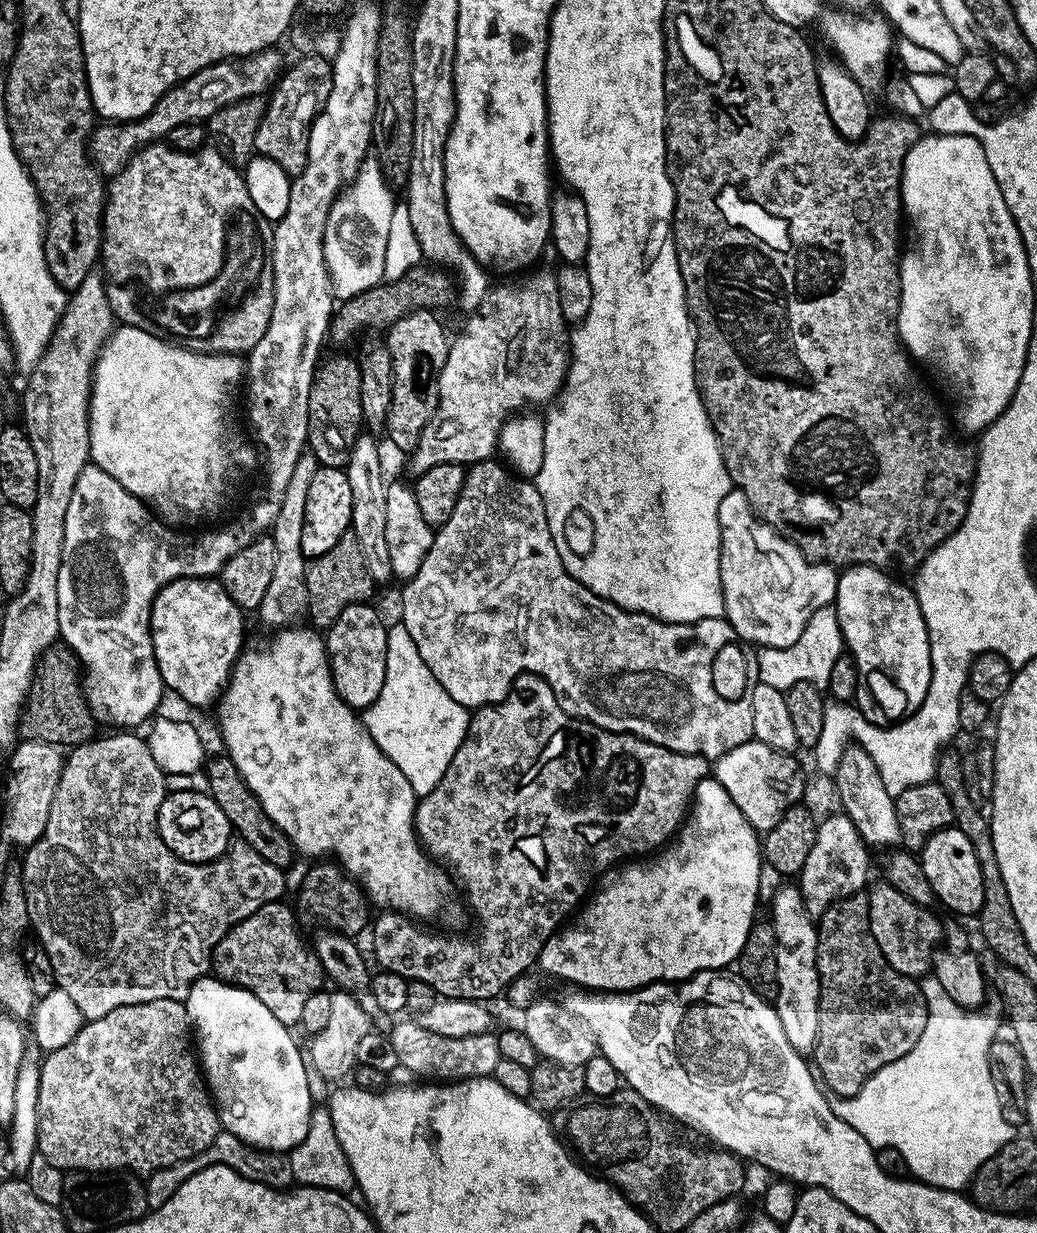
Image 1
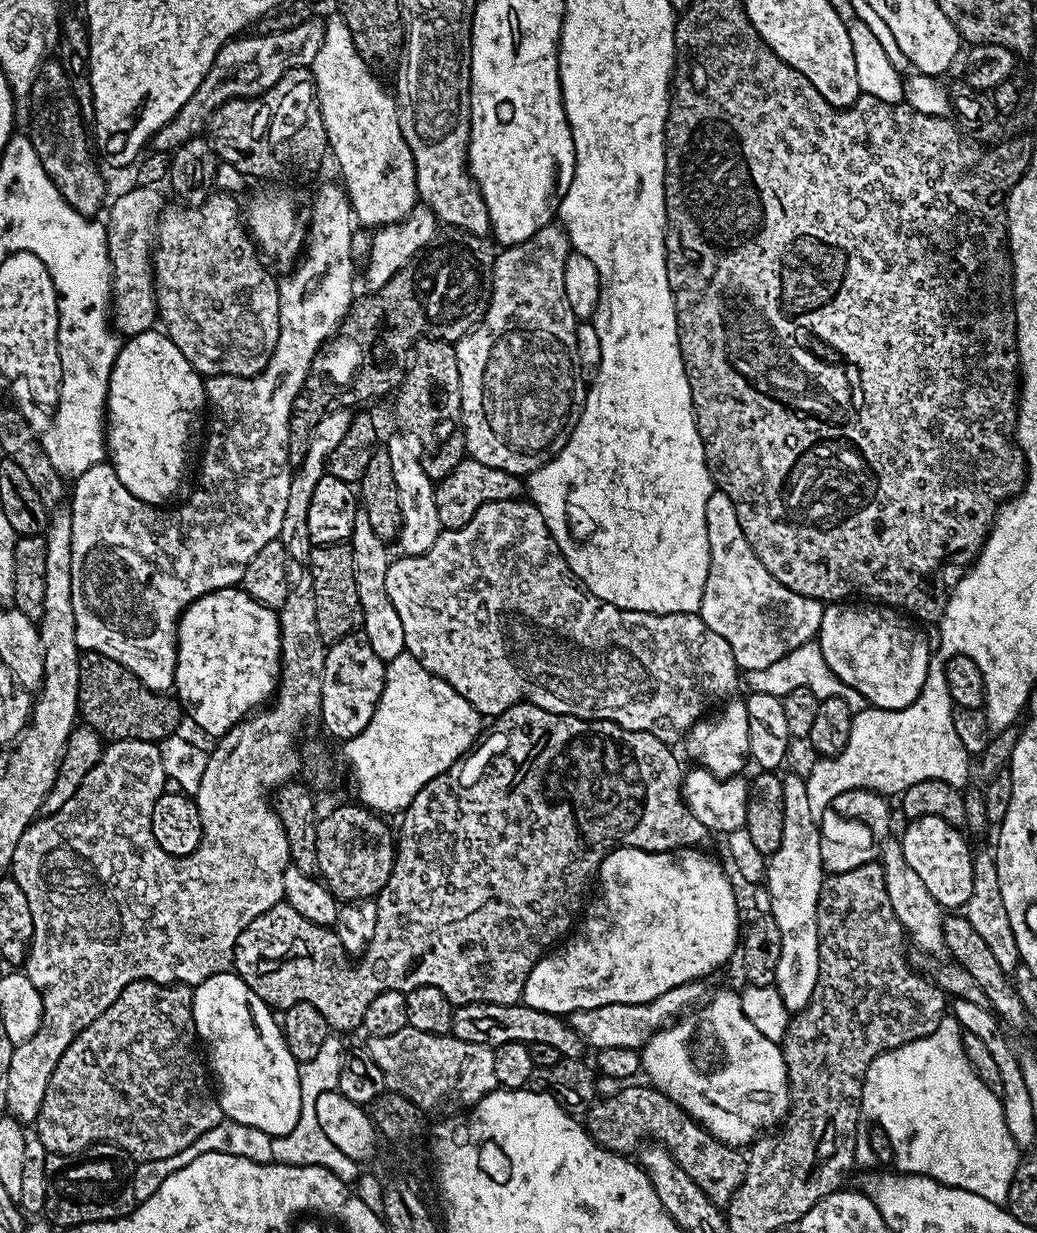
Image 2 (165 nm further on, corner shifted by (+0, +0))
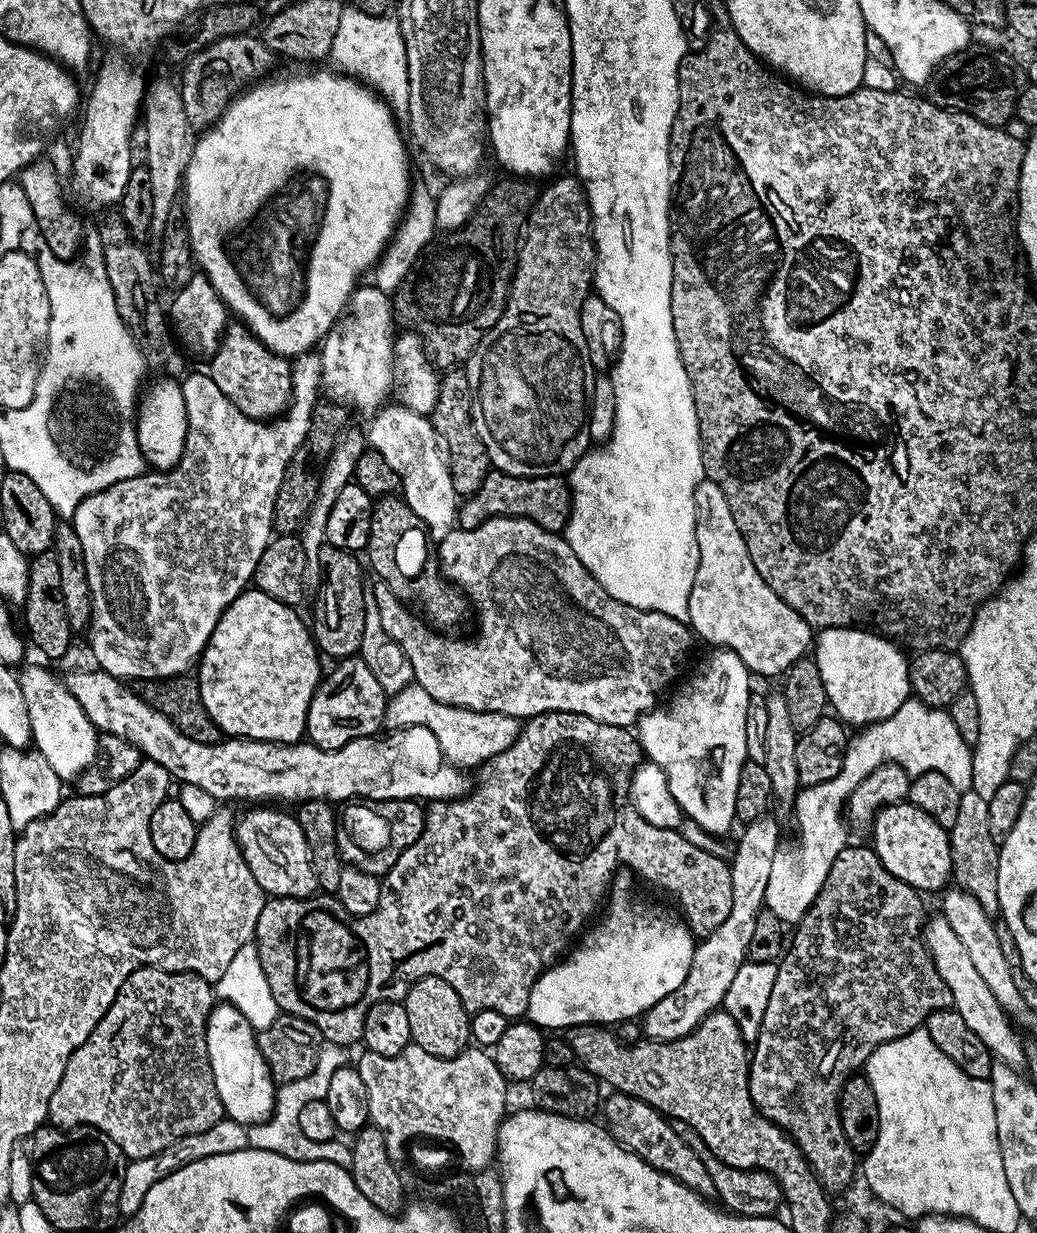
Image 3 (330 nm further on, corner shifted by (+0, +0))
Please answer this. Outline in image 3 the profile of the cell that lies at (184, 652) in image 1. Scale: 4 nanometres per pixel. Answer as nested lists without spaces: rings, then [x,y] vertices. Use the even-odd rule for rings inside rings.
[[[252,586],[241,592],[238,598],[234,598],[234,602],[230,602],[230,606],[222,614],[222,618],[218,618],[218,626],[214,626],[208,644],[200,654],[198,679],[202,690],[202,706],[206,706],[206,714],[210,714],[210,718],[220,727],[220,731],[225,737],[243,738],[245,740],[269,740],[272,744],[299,744],[305,739],[308,731],[310,702],[314,698],[316,687],[322,679],[322,671],[320,672],[322,656],[316,647],[316,641],[309,625],[306,620],[304,624],[303,618],[296,612],[299,611],[293,605],[278,602],[278,598],[270,598],[270,594],[266,594],[260,591],[259,588]]]

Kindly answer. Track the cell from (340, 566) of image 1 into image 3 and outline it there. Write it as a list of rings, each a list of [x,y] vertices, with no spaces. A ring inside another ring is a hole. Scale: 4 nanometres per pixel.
[[[327,542],[321,545],[320,568],[324,571],[324,585],[320,588],[320,601],[316,604],[316,621],[311,621],[310,631],[316,641],[317,649],[325,657],[355,656],[362,646],[362,626],[366,626],[366,602],[364,601],[366,568],[357,553],[335,548],[333,544]]]

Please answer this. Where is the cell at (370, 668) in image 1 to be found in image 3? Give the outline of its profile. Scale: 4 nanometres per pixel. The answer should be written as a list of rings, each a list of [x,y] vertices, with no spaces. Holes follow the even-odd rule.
[[[359,655],[341,659],[332,673],[325,675],[316,687],[308,711],[307,739],[322,750],[338,750],[358,738],[376,736],[384,724],[389,697],[373,671]]]

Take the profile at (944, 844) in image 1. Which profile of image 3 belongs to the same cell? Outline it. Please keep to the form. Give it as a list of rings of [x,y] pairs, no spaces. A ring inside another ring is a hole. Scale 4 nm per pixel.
[[[901,802],[888,804],[870,825],[872,832],[871,847],[876,849],[878,858],[894,878],[902,878],[912,888],[921,893],[939,893],[947,880],[952,876],[952,847],[948,841],[949,829],[938,826],[926,810],[918,810],[918,806]]]

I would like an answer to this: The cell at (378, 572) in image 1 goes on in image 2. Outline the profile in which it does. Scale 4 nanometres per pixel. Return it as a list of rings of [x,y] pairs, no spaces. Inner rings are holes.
[[[363,510],[357,511],[354,530],[350,541],[354,558],[354,582],[358,586],[358,602],[362,602],[362,634],[370,642],[374,654],[385,662],[398,658],[404,652],[404,635],[402,622],[398,618],[398,610],[394,610],[394,602],[390,602],[390,594],[386,594],[386,570],[390,563],[389,545],[378,534],[374,534],[374,526],[370,526],[370,518]]]

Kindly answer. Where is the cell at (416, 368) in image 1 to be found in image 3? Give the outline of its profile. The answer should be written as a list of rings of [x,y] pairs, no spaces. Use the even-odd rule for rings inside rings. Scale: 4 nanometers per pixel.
[[[464,370],[445,371],[439,381],[438,402],[434,402],[430,419],[442,442],[446,442],[448,469],[452,475],[456,495],[467,498],[484,485],[490,471],[486,446],[482,446],[482,438],[478,438],[472,421],[472,387],[468,381],[468,373]]]

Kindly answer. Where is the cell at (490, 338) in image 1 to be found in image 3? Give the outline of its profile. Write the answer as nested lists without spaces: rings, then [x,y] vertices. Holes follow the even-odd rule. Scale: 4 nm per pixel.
[[[557,175],[548,189],[536,197],[536,205],[528,215],[528,223],[522,229],[520,247],[516,253],[516,273],[512,275],[512,289],[508,292],[508,301],[502,310],[502,318],[482,338],[482,342],[466,362],[468,381],[472,387],[472,421],[482,446],[486,446],[489,465],[495,471],[505,472],[511,476],[564,476],[589,451],[588,405],[590,403],[590,376],[593,371],[590,363],[590,350],[586,350],[586,338],[582,334],[582,302],[590,295],[594,284],[596,267],[596,244],[592,241],[592,211],[588,208],[588,197],[584,194],[584,185],[575,175]]]

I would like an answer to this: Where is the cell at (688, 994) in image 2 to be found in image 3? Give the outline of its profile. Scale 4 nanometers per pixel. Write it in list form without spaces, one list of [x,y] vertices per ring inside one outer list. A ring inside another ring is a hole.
[[[759,816],[754,818],[754,822],[739,829],[740,841],[736,844],[736,853],[730,856],[730,882],[734,890],[734,899],[730,901],[730,915],[726,917],[726,922],[722,922],[722,926],[718,926],[718,930],[697,943],[686,982],[682,982],[678,990],[666,994],[666,998],[654,1002],[651,1010],[644,1013],[642,1032],[647,1039],[668,1042],[682,1038],[723,1005],[734,974],[746,961],[756,916],[765,911],[766,882],[770,882],[774,854],[782,847],[780,824],[774,816]]]

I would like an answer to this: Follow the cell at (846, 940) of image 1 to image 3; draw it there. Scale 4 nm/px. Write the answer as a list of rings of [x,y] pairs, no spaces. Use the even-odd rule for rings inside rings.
[[[871,846],[852,847],[844,847],[838,854],[838,858],[834,858],[834,866],[830,866],[830,874],[826,874],[826,882],[822,886],[818,898],[814,898],[810,910],[806,910],[806,914],[800,919],[799,924],[795,925],[793,932],[796,933],[793,936],[791,933],[790,943],[778,964],[777,977],[774,978],[774,988],[770,993],[766,1014],[763,1015],[760,1033],[750,1052],[748,1070],[748,1089],[750,1098],[756,1103],[756,1111],[762,1113],[770,1122],[783,1128],[796,1141],[802,1154],[816,1171],[816,1177],[822,1182],[824,1191],[829,1194],[846,1191],[851,1186],[852,1179],[855,1176],[857,1179],[858,1176],[858,1153],[851,1148],[840,1125],[840,1092],[848,1077],[859,1073],[867,1065],[870,1054],[874,1054],[874,1050],[878,1050],[880,1044],[910,1034],[915,1028],[921,1027],[934,1010],[952,1007],[950,986],[946,986],[946,982],[942,982],[942,974],[938,974],[932,961],[932,955],[924,944],[922,933],[926,923],[926,911],[924,912],[924,904],[920,901],[921,893],[906,882],[902,882],[902,878],[894,878],[894,874],[890,874],[890,870],[886,870],[886,866],[882,866],[875,848]]]

